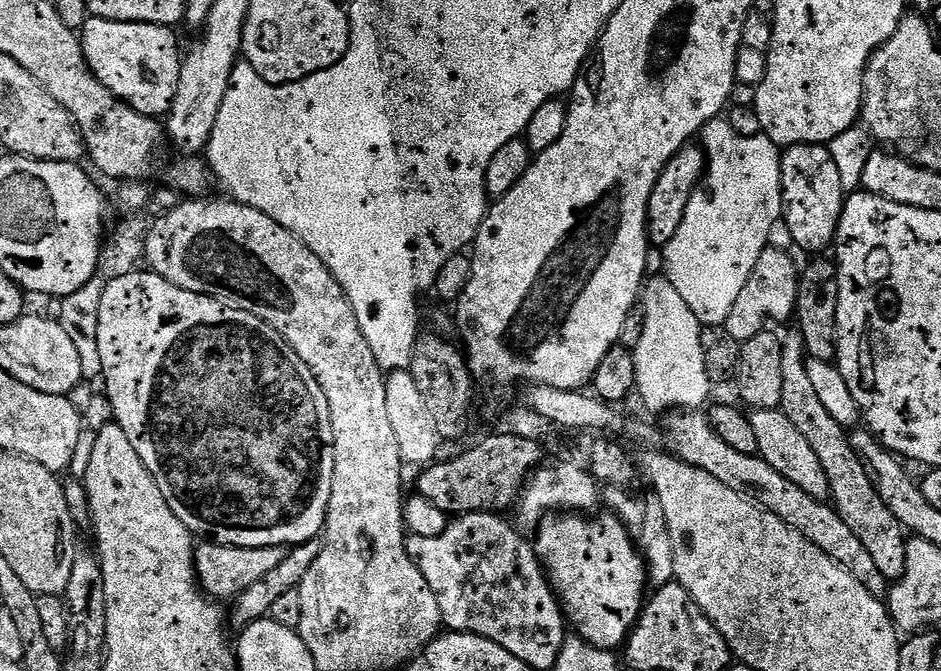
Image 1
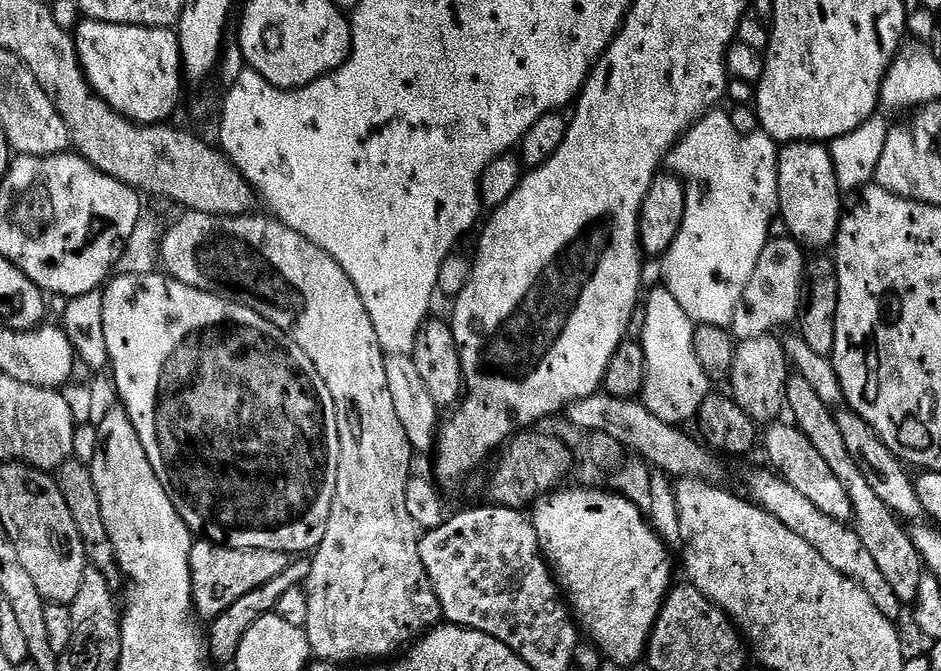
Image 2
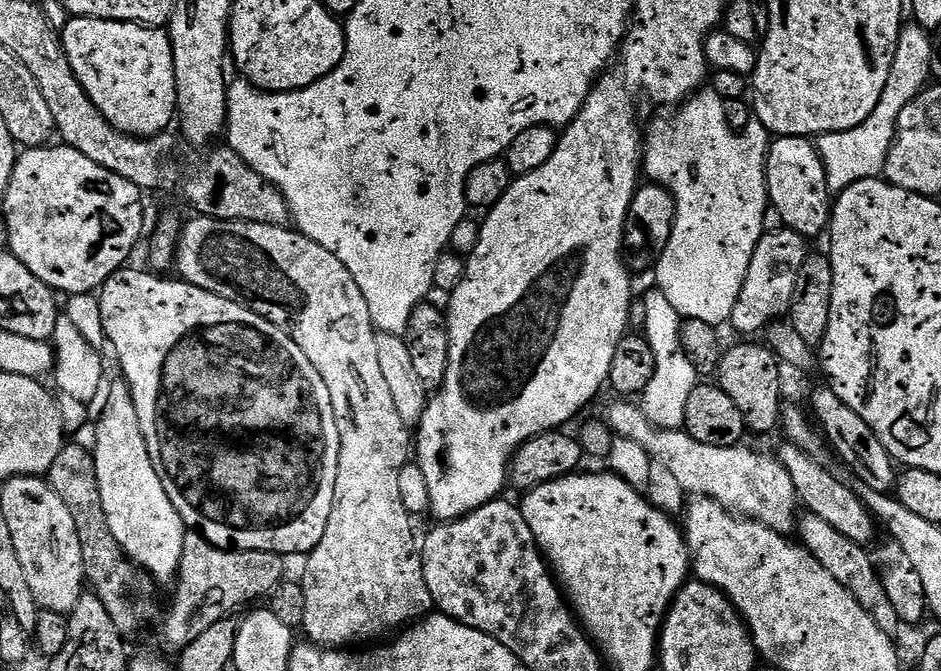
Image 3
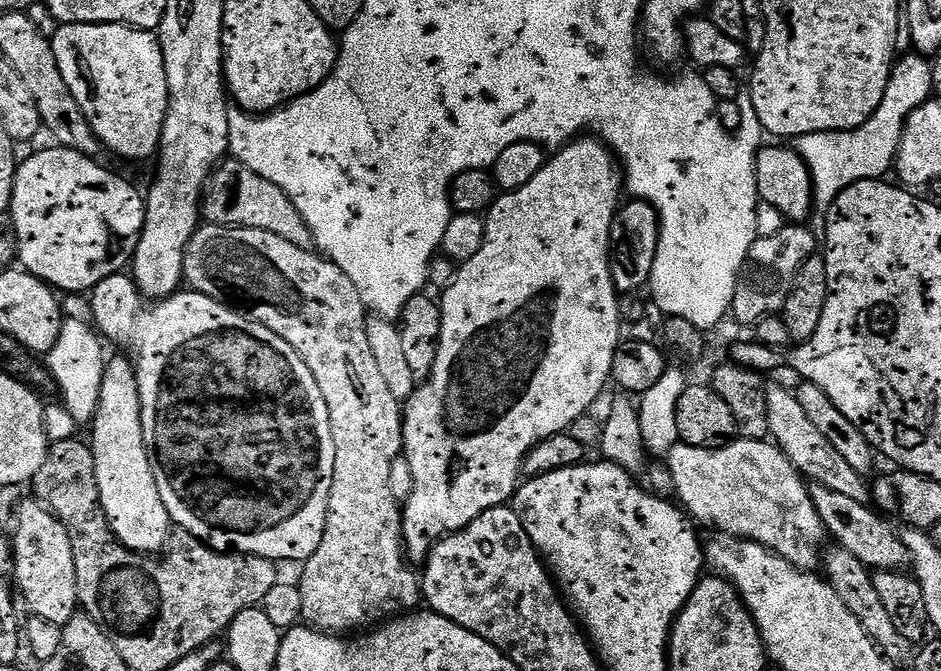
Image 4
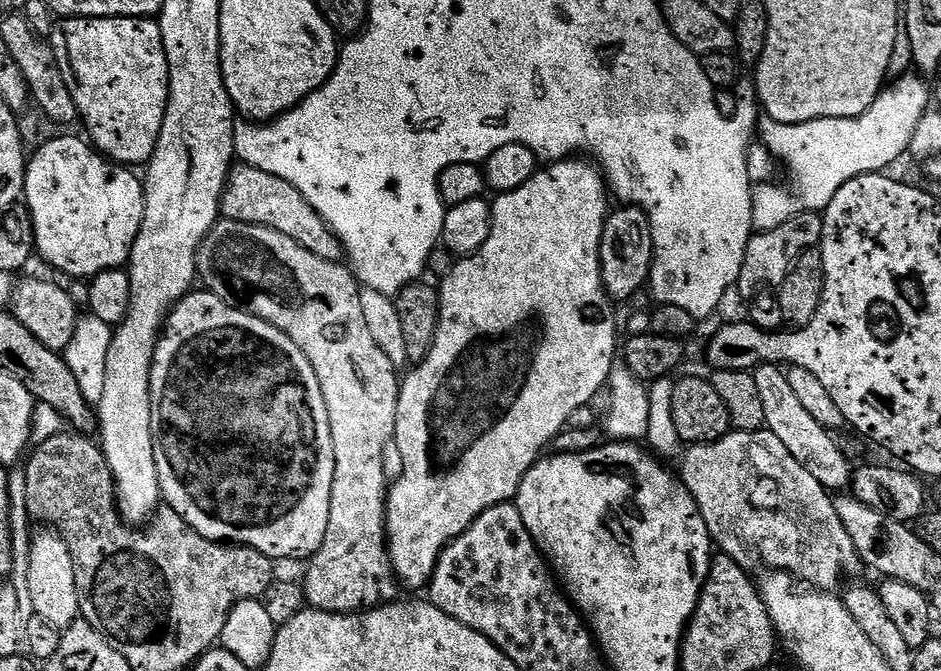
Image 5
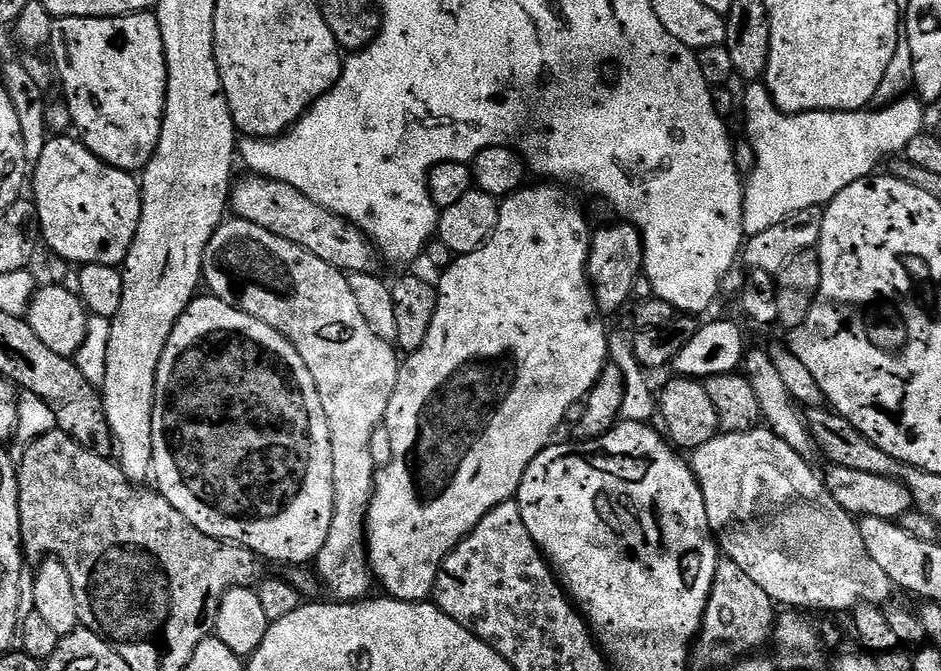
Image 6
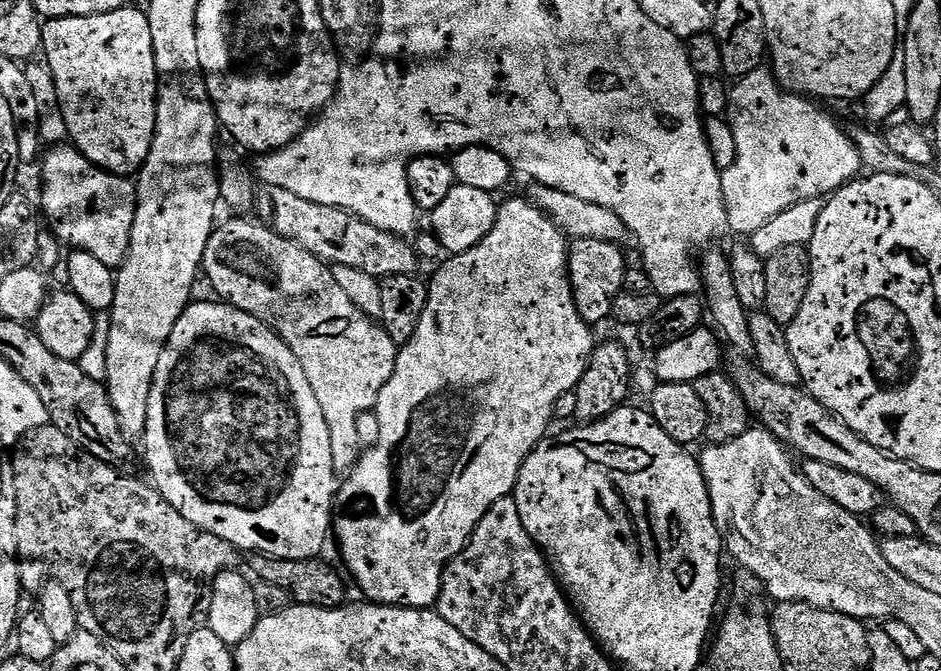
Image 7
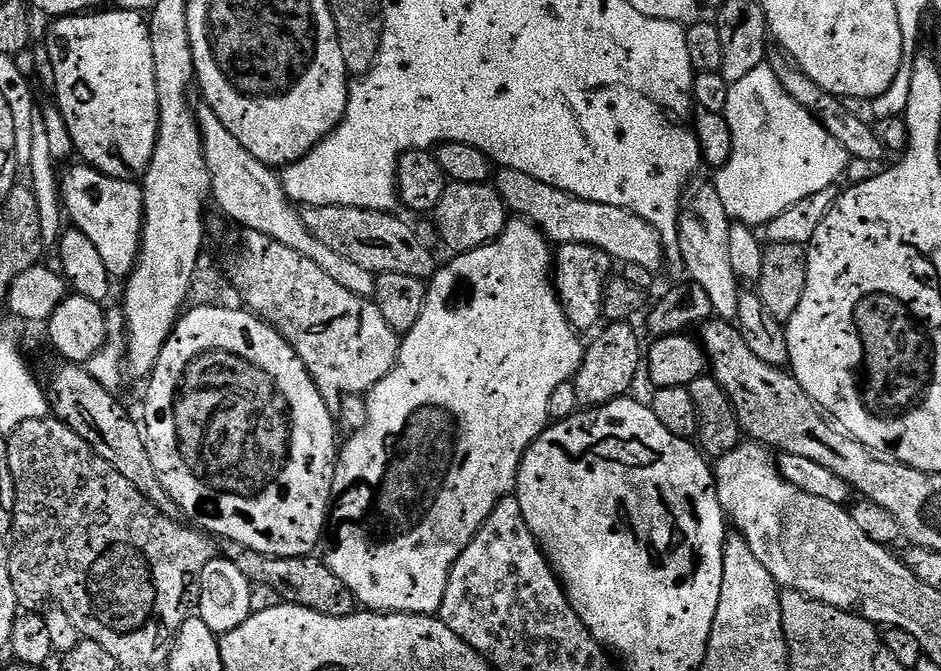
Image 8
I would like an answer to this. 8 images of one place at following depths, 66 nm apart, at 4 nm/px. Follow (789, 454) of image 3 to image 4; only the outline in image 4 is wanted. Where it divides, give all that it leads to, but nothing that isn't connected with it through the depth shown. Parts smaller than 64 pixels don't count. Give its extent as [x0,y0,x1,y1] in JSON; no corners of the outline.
[811,486,910,570]

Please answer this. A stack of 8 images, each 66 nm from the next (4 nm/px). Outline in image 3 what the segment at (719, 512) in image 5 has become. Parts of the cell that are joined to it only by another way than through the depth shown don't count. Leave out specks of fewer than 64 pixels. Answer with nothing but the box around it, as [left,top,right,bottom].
[606,398,798,534]

